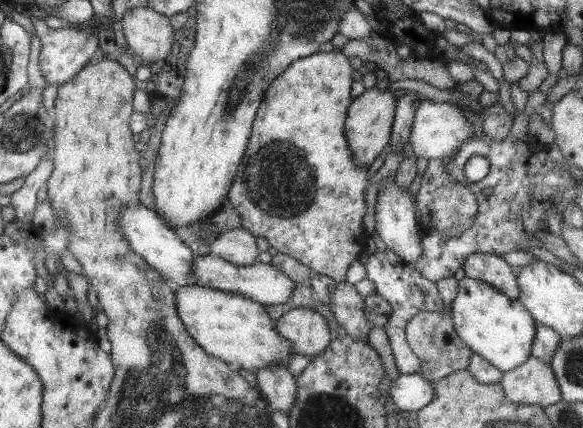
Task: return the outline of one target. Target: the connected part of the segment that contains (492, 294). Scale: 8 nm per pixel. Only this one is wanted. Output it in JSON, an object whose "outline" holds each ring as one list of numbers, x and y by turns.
{"outline":[[464,277,458,281,458,292,450,306,458,336,473,353,480,354,498,370,510,372,530,358,537,322,518,299,508,298,486,282]]}

